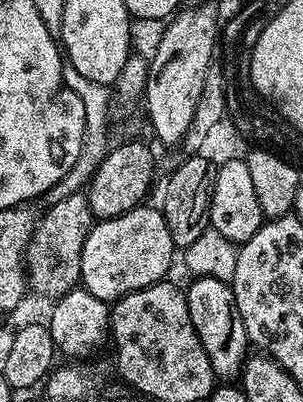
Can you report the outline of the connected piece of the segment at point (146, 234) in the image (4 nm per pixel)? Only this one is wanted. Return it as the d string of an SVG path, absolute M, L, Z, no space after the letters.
M142 203L137 209L126 211L117 217L105 221L97 220L92 230L86 235L86 243L82 247L82 267L80 268L80 285L90 295L109 303L115 303L128 293L145 289L163 281L169 276L168 268L172 265L172 236L170 227L166 227L166 219L159 208L151 209L148 203Z

